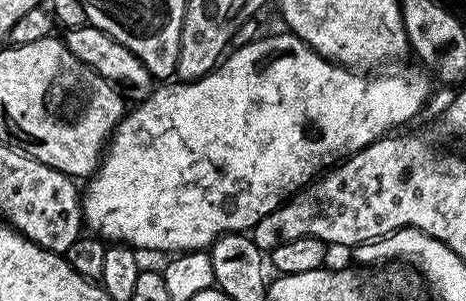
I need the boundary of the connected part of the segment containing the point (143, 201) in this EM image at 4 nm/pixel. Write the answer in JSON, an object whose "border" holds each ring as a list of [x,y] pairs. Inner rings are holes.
{"border":[[[291,32],[283,33],[272,34],[269,38],[258,36],[250,44],[235,47],[211,74],[196,82],[176,80],[171,84],[157,85],[149,98],[133,105],[125,113],[124,119],[116,126],[116,133],[112,135],[103,158],[100,159],[100,166],[95,174],[87,179],[88,187],[83,187],[82,190],[84,221],[93,235],[103,238],[105,243],[124,243],[125,246],[133,247],[140,252],[143,250],[203,251],[211,247],[212,243],[223,234],[251,231],[252,227],[258,224],[258,220],[262,220],[262,216],[270,216],[274,208],[288,201],[293,194],[300,193],[317,176],[323,175],[329,168],[343,162],[345,158],[352,157],[353,154],[366,148],[371,142],[377,142],[389,132],[407,127],[404,125],[411,118],[418,117],[420,109],[428,102],[428,93],[431,92],[432,86],[428,83],[427,76],[420,70],[408,70],[405,74],[376,72],[371,75],[373,78],[363,78],[365,75],[355,69],[329,62],[312,50],[298,35]]]}

